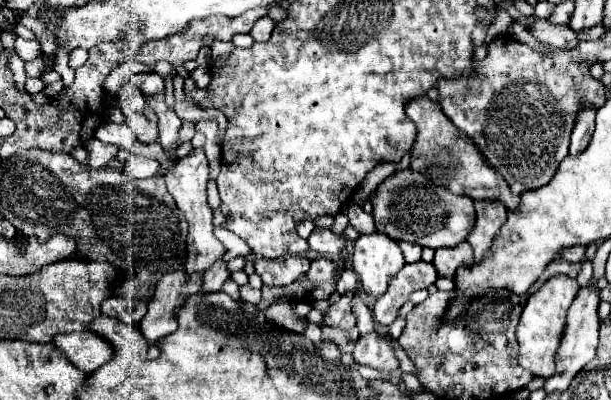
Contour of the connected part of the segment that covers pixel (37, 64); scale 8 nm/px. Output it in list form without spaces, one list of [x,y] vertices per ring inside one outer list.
[[[39,53],[39,55],[37,55],[37,59],[33,59],[33,61],[25,63],[27,77],[41,79],[41,75],[43,75],[47,69],[51,69],[51,67],[53,67],[53,63],[55,63],[55,57],[51,57],[51,59],[45,59],[45,55],[43,55],[43,53]]]

